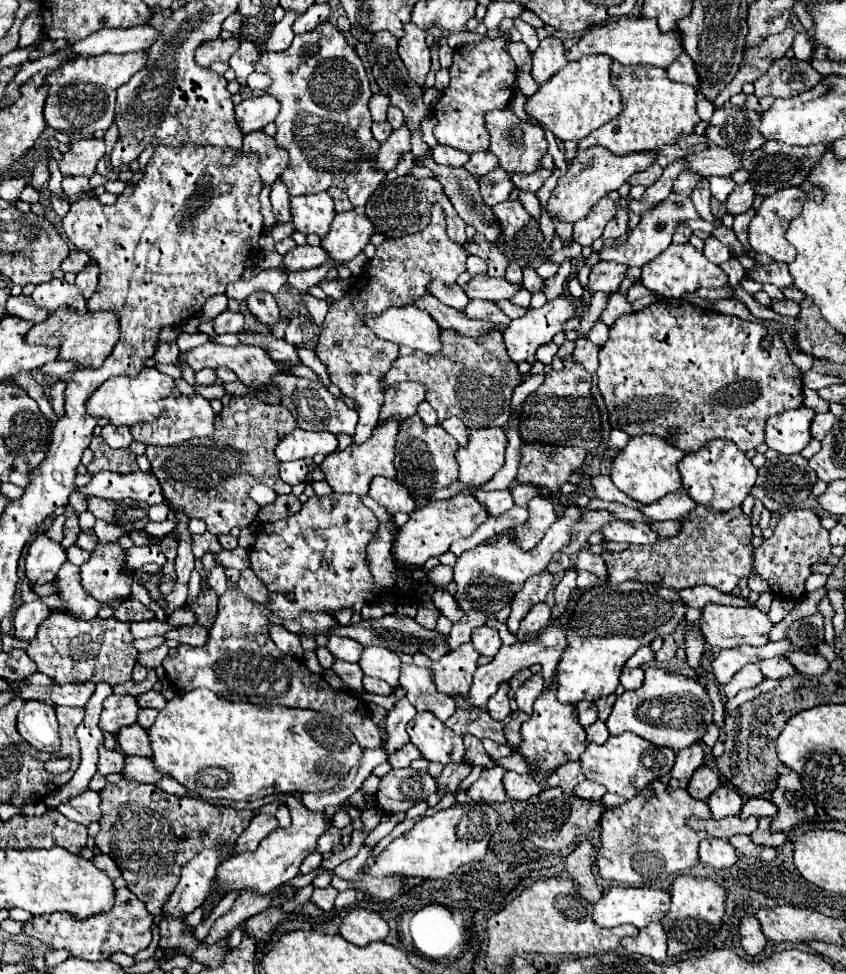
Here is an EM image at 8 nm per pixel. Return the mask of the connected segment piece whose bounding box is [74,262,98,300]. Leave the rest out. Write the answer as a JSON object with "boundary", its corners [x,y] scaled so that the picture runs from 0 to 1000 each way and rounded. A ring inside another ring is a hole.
{"boundary":[[[104,269],[104,275],[99,275],[99,279],[95,279],[95,281],[90,281],[90,290],[87,292],[97,298],[97,304],[104,308],[113,300],[113,292],[116,292],[113,271]]]}

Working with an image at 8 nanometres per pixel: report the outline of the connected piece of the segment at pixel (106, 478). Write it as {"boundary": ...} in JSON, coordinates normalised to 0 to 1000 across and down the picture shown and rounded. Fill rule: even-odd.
{"boundary":[[[116,485],[109,489],[106,497],[97,499],[95,505],[99,509],[116,509],[125,513],[147,513],[156,511],[161,515],[173,515],[173,517],[191,517],[191,501],[177,485],[161,485],[161,487],[135,487],[135,485]]]}

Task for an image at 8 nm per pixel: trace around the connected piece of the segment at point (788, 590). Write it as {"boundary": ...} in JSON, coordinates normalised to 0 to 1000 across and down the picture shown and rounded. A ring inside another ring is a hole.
{"boundary":[[[939,524],[922,532],[915,542],[915,548],[891,565],[891,587],[910,600],[915,610],[929,614],[948,614],[950,612],[950,598],[960,589],[960,579],[979,577],[981,573],[981,554],[979,544],[972,542],[969,532],[957,524]]]}

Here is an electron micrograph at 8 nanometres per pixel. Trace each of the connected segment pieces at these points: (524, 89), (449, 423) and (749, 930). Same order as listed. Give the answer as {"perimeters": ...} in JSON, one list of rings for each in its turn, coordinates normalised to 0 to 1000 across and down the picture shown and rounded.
{"perimeters":[[[[612,74],[612,82],[610,82],[612,92],[624,101],[636,92],[636,86],[629,82],[629,78],[624,74]]],[[[530,429],[530,431],[520,433],[520,437],[522,437],[532,448],[539,450],[541,458],[548,458],[548,456],[551,456],[551,452],[553,452],[553,439],[551,439],[541,429]]],[[[882,940],[875,945],[872,951],[872,959],[875,959],[875,969],[877,973],[887,979],[894,982],[901,977],[901,973],[905,971],[905,961],[898,955],[898,949],[891,940]]]]}

